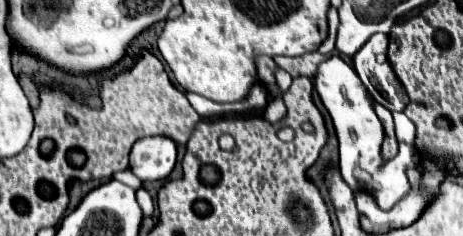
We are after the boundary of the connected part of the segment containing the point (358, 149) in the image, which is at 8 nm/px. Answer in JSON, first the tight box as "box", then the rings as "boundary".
{"box":[315,57,419,209],"boundary":[[[329,57],[319,65],[317,77],[315,77],[315,89],[323,101],[323,107],[327,109],[333,129],[339,141],[339,169],[345,181],[351,189],[365,187],[369,189],[377,205],[381,209],[391,209],[397,201],[401,201],[409,193],[409,181],[407,181],[407,169],[419,167],[419,153],[413,145],[397,141],[399,151],[393,157],[393,161],[387,161],[381,165],[381,143],[383,143],[383,125],[379,117],[375,115],[375,109],[371,105],[369,93],[363,87],[359,75],[351,65],[347,65],[341,57]]]}

